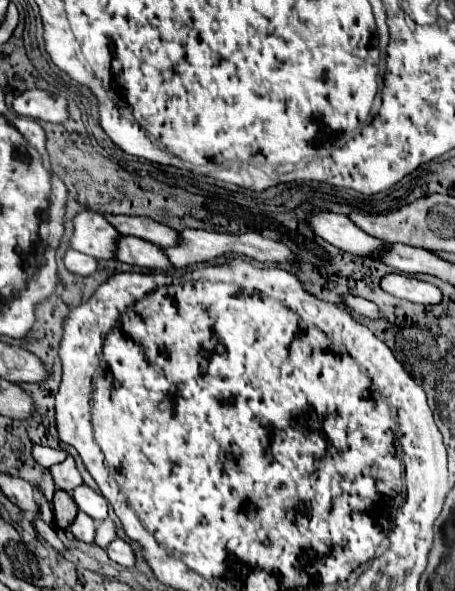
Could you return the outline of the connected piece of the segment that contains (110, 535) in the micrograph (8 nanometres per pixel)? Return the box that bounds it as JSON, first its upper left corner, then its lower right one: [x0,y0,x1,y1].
[93,519,115,547]

